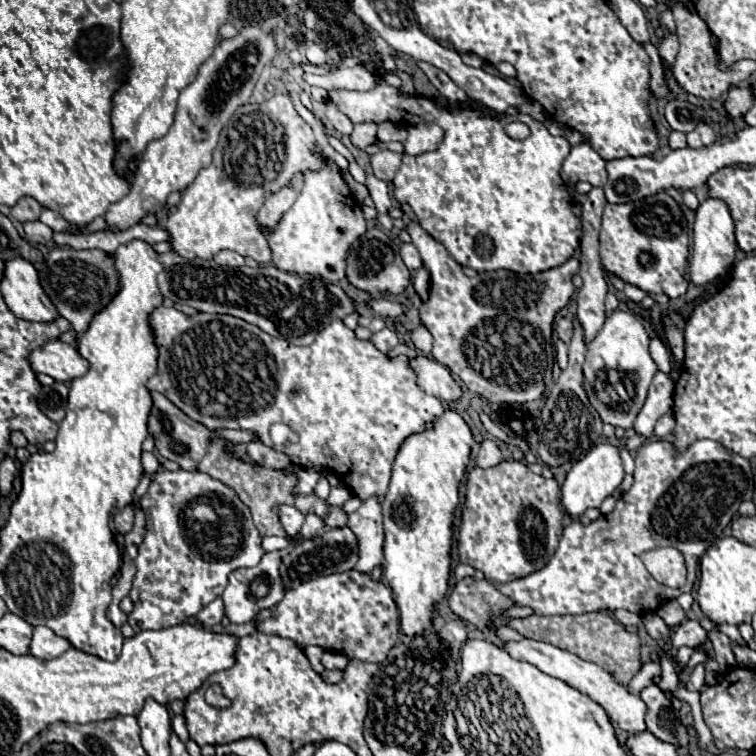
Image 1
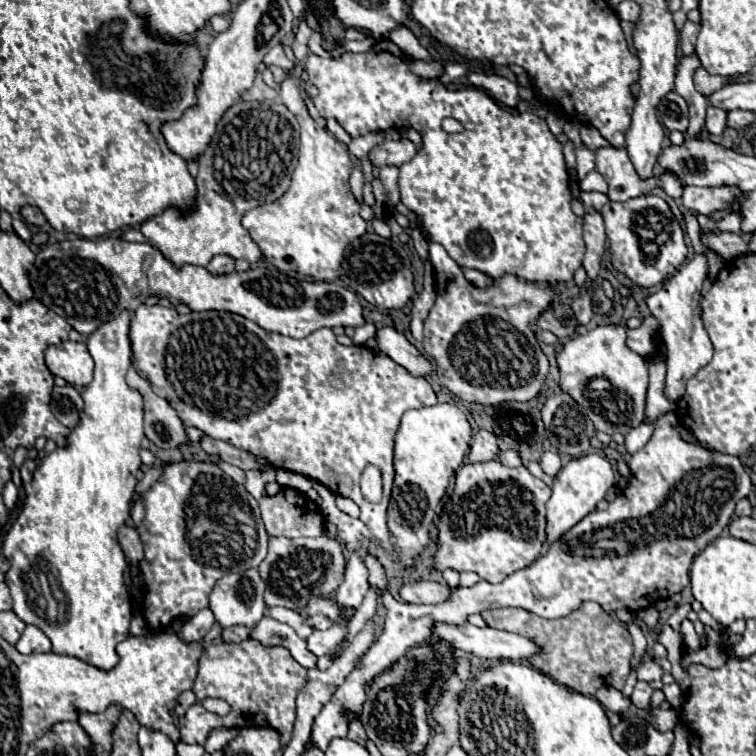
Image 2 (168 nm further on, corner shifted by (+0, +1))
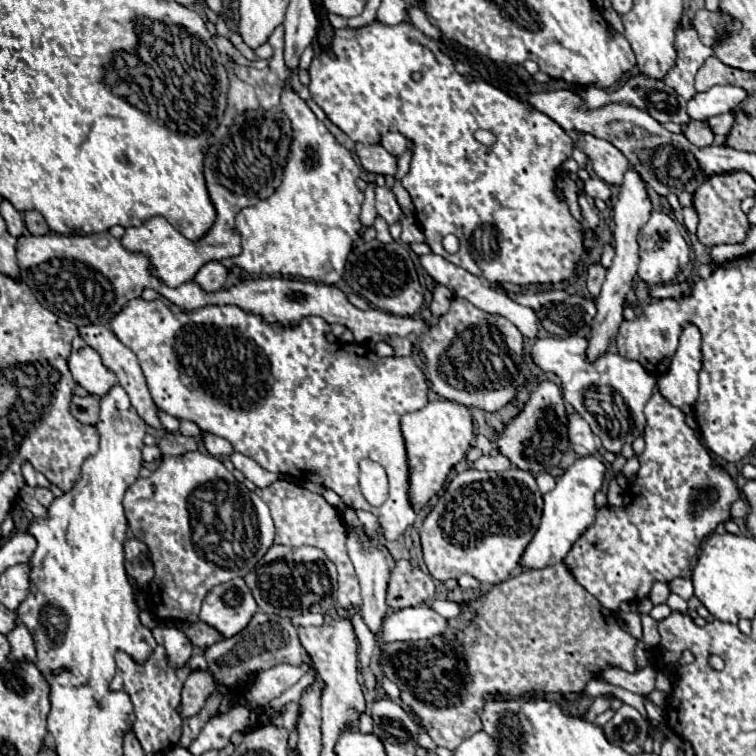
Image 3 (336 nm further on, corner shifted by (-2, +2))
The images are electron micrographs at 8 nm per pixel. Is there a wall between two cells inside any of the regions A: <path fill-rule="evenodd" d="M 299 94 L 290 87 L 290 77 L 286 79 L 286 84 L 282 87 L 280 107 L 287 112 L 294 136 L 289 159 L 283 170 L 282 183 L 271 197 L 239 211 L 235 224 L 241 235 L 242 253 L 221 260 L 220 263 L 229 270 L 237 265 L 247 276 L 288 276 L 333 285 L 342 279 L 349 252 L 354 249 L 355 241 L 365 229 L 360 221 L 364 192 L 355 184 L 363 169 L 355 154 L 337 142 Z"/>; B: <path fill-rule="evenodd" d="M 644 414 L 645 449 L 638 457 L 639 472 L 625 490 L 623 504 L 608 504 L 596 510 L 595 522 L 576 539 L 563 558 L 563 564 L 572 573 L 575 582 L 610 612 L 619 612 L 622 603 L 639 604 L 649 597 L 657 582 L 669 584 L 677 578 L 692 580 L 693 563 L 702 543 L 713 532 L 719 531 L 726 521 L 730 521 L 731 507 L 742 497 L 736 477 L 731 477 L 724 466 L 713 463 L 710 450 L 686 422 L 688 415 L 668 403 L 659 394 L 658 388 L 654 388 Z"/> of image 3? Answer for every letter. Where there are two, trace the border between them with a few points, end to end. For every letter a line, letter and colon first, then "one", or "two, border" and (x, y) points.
A: one
B: one

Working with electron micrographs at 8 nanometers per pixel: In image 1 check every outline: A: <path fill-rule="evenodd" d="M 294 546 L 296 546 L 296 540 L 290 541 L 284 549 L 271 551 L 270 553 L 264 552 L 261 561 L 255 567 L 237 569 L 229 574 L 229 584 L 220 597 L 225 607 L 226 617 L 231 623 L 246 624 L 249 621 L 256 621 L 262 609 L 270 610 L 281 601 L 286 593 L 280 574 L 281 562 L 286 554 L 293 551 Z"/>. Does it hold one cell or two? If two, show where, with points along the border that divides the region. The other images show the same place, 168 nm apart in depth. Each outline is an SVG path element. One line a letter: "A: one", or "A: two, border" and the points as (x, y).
A: one

